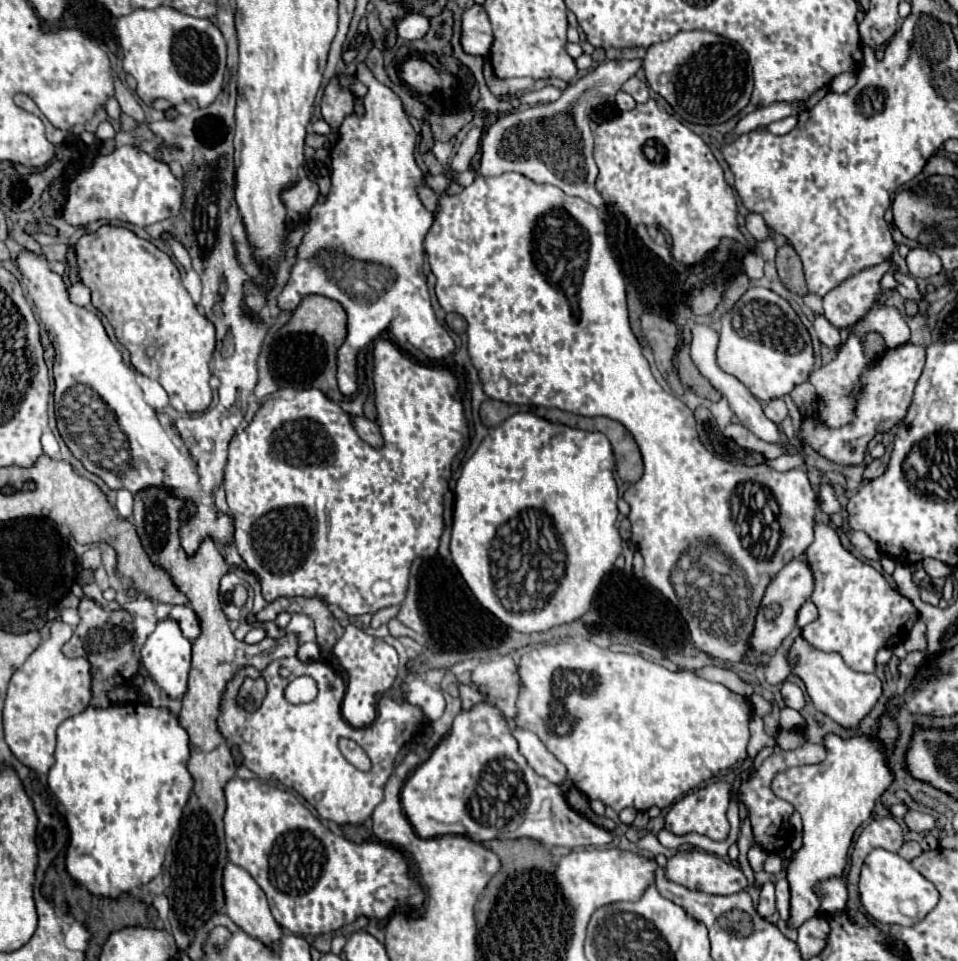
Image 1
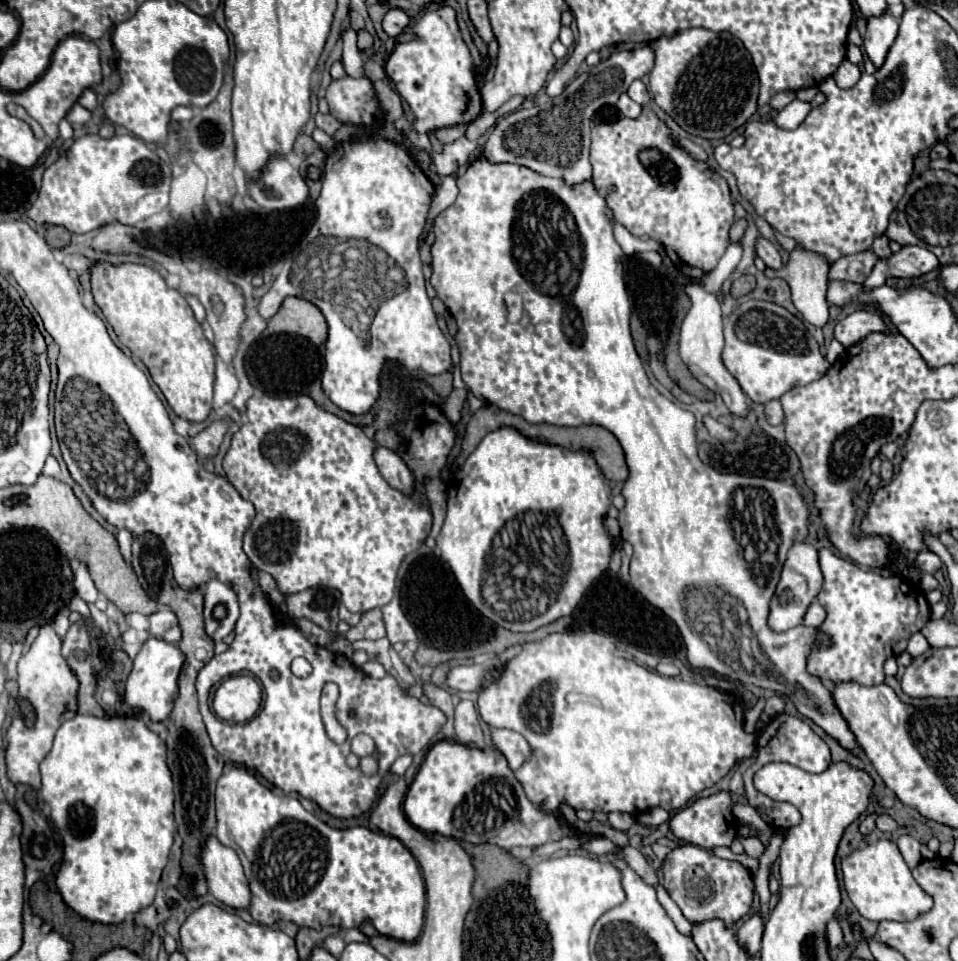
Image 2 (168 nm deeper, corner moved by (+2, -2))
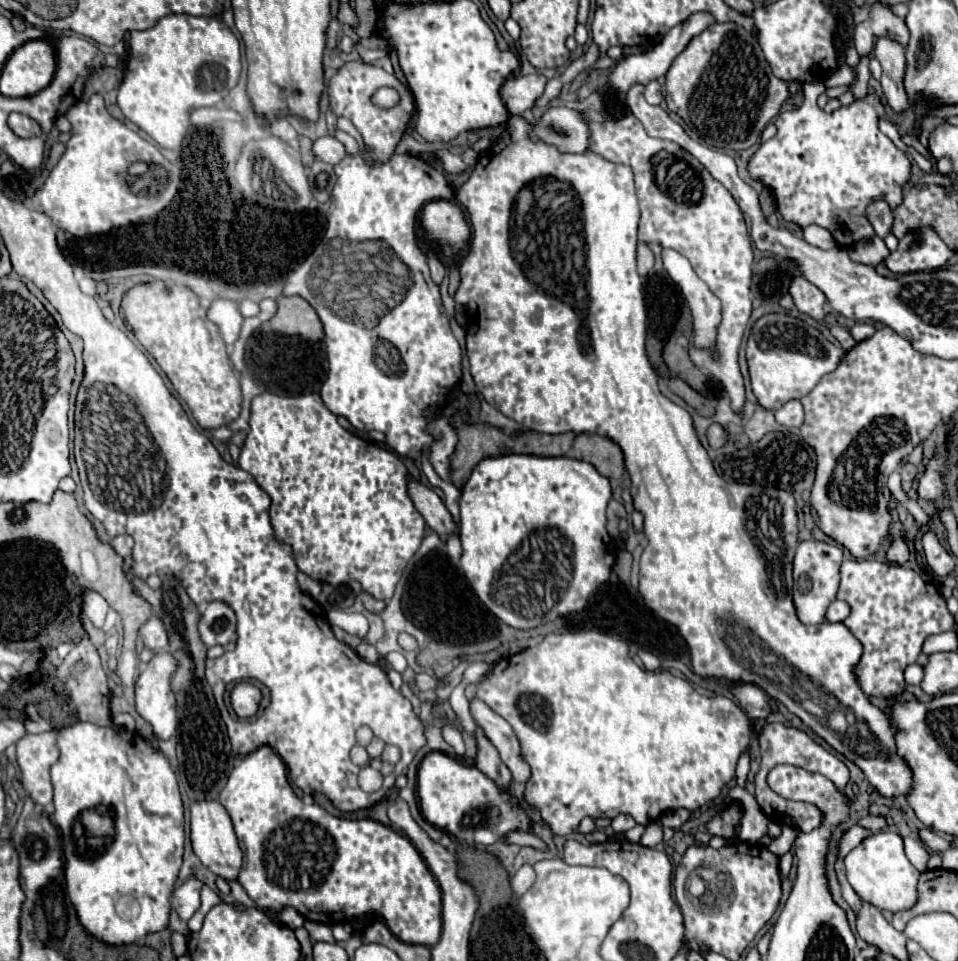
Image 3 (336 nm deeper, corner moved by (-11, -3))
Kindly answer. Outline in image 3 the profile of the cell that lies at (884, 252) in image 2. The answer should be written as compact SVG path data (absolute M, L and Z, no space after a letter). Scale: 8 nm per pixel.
M877 198L873 200L867 210L865 210L867 220L871 222L871 226L875 228L879 238L885 238L889 234L889 228L893 224L893 212L889 208L889 204L885 202L885 198Z

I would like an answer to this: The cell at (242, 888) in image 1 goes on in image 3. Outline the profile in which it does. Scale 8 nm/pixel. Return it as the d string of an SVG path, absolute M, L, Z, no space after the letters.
M195 800L191 802L191 846L197 858L217 876L235 880L241 868L241 848L237 844L231 818L217 800Z

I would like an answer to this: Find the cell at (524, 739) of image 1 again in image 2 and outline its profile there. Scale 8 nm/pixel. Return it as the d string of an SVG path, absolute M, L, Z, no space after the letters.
M494 729L492 731L492 743L496 745L498 751L504 753L504 757L508 759L508 765L514 771L520 769L532 757L530 743L520 733L516 733L516 731L510 731L510 729Z

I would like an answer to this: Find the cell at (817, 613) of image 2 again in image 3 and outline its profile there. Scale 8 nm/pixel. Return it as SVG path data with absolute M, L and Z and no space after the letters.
M835 600L835 602L829 606L829 610L827 610L827 620L829 620L829 622L843 622L843 620L849 616L849 612L851 612L851 608L849 608L847 602Z

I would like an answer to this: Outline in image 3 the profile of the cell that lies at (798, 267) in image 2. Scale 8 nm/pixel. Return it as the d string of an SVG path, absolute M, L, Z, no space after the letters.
M809 224L805 228L805 240L817 248L823 248L823 250L829 250L835 246L835 240L831 236L831 232L827 228L821 228L817 224Z

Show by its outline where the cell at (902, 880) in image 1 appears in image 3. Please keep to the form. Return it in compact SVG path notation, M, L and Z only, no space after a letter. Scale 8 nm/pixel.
M877 832L867 836L845 856L845 868L847 880L859 898L875 904L881 910L899 912L911 908L917 902L919 870L907 860L903 852L903 840L897 832Z

